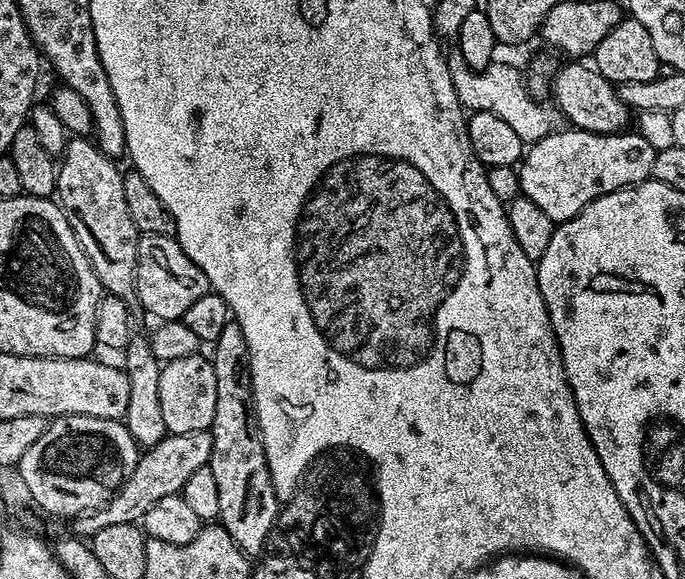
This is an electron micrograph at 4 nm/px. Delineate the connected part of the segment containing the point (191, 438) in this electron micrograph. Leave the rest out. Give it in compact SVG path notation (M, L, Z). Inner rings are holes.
M194 430L186 434L166 434L152 448L145 448L139 453L139 460L125 482L112 499L103 507L81 515L75 521L75 535L90 538L102 526L122 526L143 521L146 510L154 506L154 502L162 502L162 498L183 493L186 481L194 474L194 470L209 467L212 459L212 433Z

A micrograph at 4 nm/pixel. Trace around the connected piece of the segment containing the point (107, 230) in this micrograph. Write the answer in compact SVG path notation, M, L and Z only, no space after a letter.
M69 139L56 170L54 196L75 236L79 238L100 280L101 289L130 304L135 301L137 242L140 233L130 218L130 210L126 210L126 194L122 194L124 172L116 167L117 161L102 154L102 150L91 139Z

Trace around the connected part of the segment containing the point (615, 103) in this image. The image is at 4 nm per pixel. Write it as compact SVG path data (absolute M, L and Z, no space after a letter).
M568 62L565 68L557 67L552 77L550 85L550 96L555 107L560 109L563 119L567 121L571 127L581 128L583 132L623 132L629 127L628 115L630 109L627 104L622 102L619 91L614 87L611 80L601 76L599 72L588 68L584 62Z

